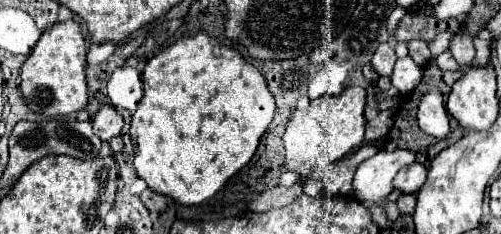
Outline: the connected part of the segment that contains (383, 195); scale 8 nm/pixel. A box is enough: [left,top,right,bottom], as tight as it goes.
[355,149,415,209]

